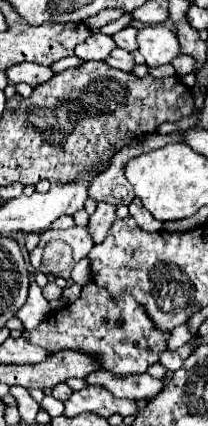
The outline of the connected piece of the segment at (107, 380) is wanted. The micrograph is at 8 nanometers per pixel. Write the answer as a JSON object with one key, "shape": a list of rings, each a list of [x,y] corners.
{"shape":[[[100,369],[88,373],[86,375],[86,383],[90,383],[90,385],[102,385],[112,395],[124,397],[124,399],[132,399],[132,401],[152,399],[164,387],[162,379],[154,379],[148,373],[130,375],[130,377],[124,377],[124,379],[116,379],[116,375],[108,375],[106,371],[100,371]]]}

